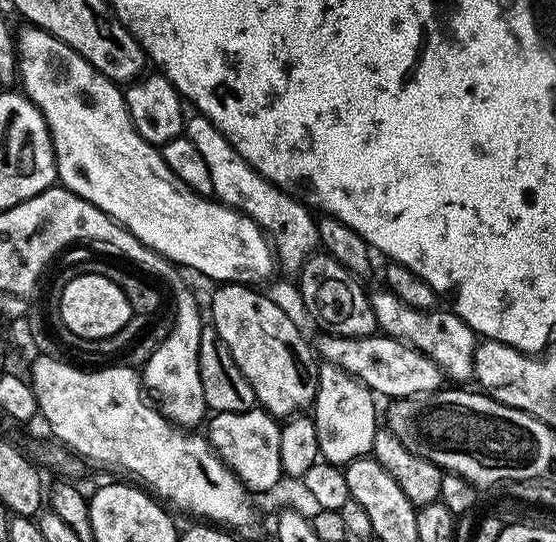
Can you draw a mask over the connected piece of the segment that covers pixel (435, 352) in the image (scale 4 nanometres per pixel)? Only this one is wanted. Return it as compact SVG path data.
M380 286L380 289L369 295L368 301L374 310L376 327L385 336L392 336L395 340L401 340L404 344L409 344L411 348L416 348L426 358L430 358L440 367L441 373L448 376L452 382L468 382L473 379L474 354L478 337L462 318L458 318L451 310L433 310L423 312L417 308L406 306L402 298L398 298L387 287Z

